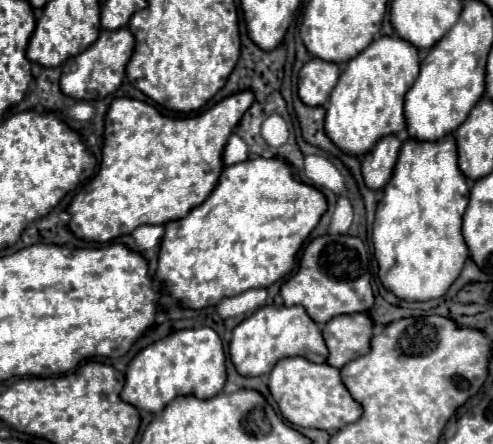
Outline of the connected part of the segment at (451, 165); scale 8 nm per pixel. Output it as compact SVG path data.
M452 135L436 143L408 139L402 145L394 175L382 191L372 229L378 279L398 299L438 299L460 275L468 259L468 247L462 237L462 215L468 205L468 193L470 183L458 169Z

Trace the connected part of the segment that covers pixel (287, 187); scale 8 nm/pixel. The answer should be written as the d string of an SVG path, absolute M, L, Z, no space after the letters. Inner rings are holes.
M256 157L236 163L222 171L218 185L202 205L194 207L186 217L164 225L156 277L184 309L212 307L224 297L234 297L248 289L264 289L292 271L298 249L324 211L326 197L316 187L296 181L286 161Z

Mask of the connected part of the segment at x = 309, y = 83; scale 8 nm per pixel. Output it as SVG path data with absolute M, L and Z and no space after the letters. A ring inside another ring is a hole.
M310 59L298 73L298 97L304 105L324 105L338 77L340 69L336 63Z

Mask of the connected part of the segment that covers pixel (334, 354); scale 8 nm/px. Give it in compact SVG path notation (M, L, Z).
M366 313L340 315L322 327L322 337L328 347L328 365L340 369L348 361L368 353L372 321Z

